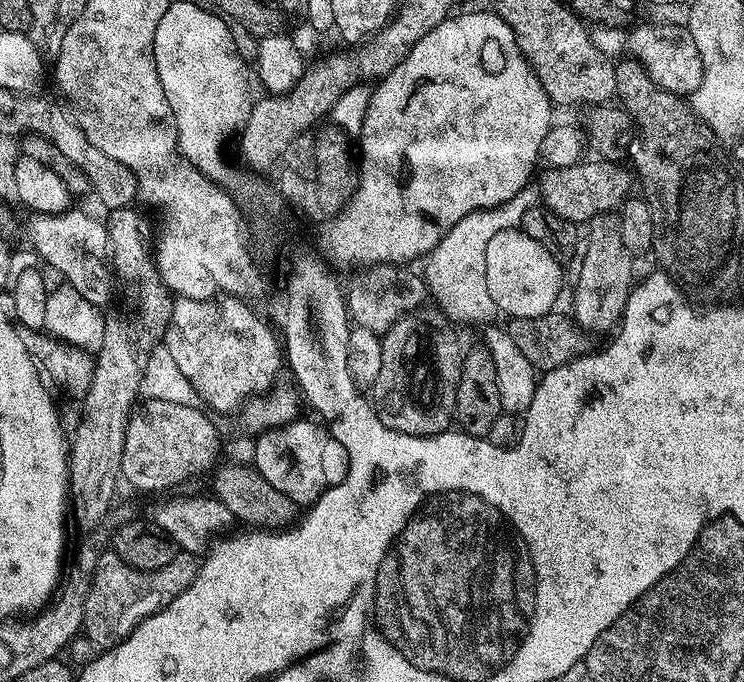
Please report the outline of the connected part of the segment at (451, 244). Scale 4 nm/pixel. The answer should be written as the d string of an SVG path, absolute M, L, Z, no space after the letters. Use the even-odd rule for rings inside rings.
M529 186L522 189L514 198L497 208L490 208L483 212L475 212L458 226L454 226L446 235L436 243L433 252L428 253L423 261L422 275L426 285L426 292L432 296L441 312L453 322L465 320L468 324L497 319L498 313L494 306L494 298L490 298L490 289L486 286L486 270L484 269L484 251L486 242L494 238L507 228L520 228L524 216L534 207L538 200L535 187Z

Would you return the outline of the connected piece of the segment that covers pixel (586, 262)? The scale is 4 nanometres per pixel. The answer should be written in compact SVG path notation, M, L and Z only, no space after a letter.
M597 218L591 221L588 232L588 249L579 257L580 277L576 280L576 289L572 292L571 319L581 333L608 332L620 323L621 316L626 310L628 296L632 293L634 279L632 280L632 253L622 246L622 234L618 230L612 232L604 228L605 221Z

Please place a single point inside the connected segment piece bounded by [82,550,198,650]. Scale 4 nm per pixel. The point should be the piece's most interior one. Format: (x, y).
(120, 598)

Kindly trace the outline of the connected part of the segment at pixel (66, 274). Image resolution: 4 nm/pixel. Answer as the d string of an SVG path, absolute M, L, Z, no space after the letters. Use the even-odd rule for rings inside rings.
M79 210L59 212L56 216L37 215L35 220L39 228L32 234L32 244L37 254L61 275L63 283L74 286L74 290L78 290L78 294L82 294L82 298L92 305L102 306L102 304L110 303L112 284L114 288L114 268L110 263L108 229L105 221L95 220L89 214L84 214Z

